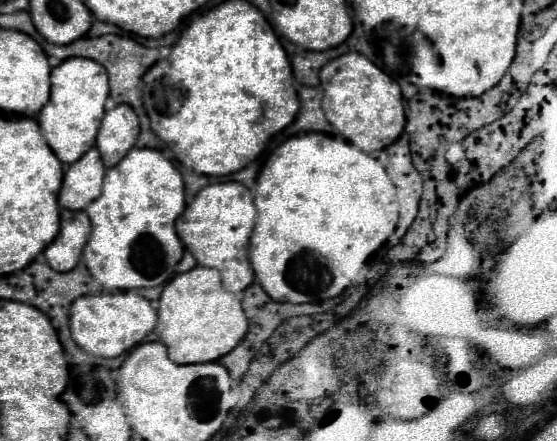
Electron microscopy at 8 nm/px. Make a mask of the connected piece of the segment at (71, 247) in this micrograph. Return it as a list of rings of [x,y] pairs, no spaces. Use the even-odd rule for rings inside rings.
[[[66,210],[60,212],[60,232],[54,242],[44,250],[46,262],[58,270],[72,270],[82,254],[82,248],[90,236],[90,218],[84,210]]]

